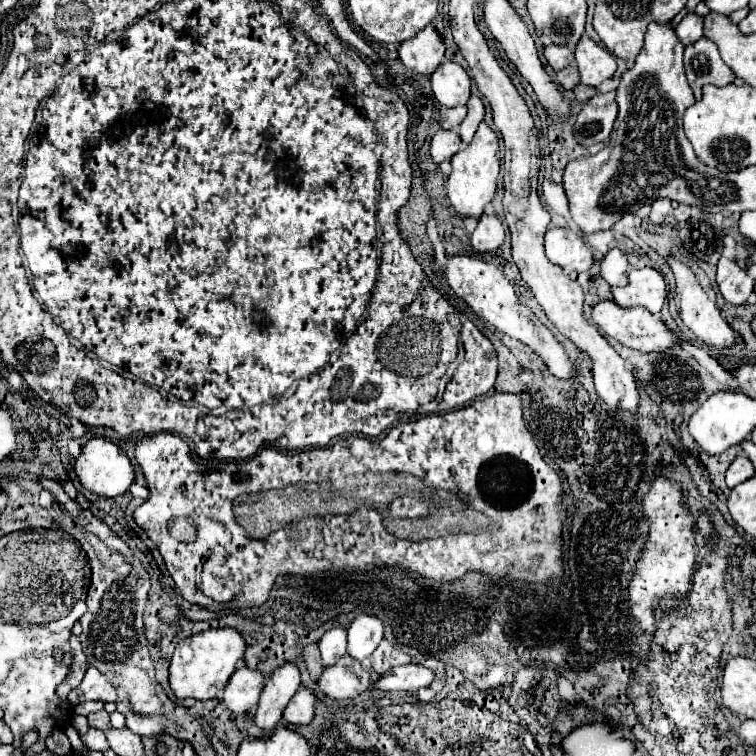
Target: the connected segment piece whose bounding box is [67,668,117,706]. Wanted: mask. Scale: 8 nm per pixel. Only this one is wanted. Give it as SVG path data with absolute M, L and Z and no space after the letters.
M89 668L85 672L83 682L73 688L73 692L69 692L69 702L71 704L83 704L89 700L101 700L101 702L115 702L117 694L115 688L109 684L109 680L97 670L97 668Z

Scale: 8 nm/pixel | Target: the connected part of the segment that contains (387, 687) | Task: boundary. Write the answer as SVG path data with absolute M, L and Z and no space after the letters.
M411 662L379 676L373 688L383 692L417 692L419 688L427 688L431 682L433 682L433 672L421 664Z

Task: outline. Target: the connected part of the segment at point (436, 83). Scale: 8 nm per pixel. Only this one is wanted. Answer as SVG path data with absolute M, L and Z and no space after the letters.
M457 62L439 64L439 68L431 74L431 86L435 100L443 108L455 108L457 104L465 106L471 96L471 78Z

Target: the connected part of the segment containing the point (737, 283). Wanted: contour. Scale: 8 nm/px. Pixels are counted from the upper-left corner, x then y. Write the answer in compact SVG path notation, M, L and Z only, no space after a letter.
M721 258L717 264L717 286L721 296L729 304L741 306L751 296L755 282L749 278L747 270L741 268L737 262Z

